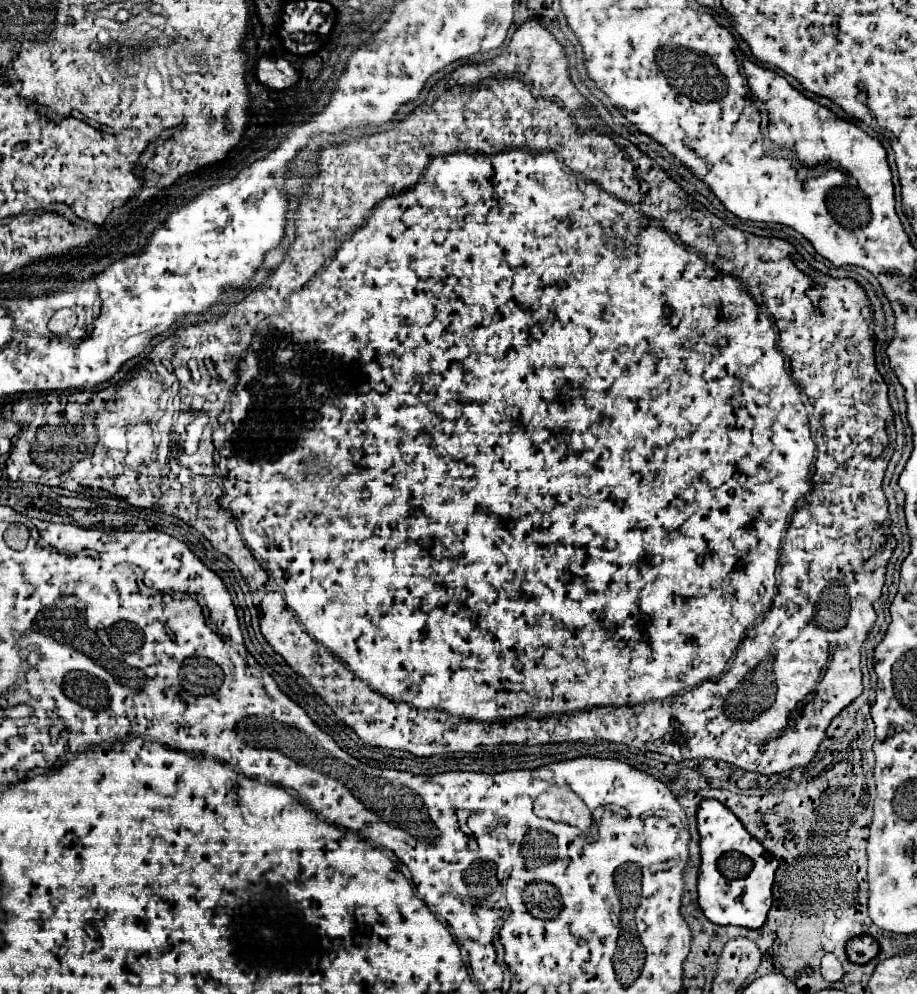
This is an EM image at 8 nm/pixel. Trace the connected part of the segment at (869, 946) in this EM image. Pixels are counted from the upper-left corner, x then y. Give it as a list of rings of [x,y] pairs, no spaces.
[[[858,936],[858,938],[852,938],[848,944],[846,944],[846,952],[848,952],[848,958],[854,962],[854,964],[866,964],[868,960],[872,960],[876,954],[878,954],[880,946],[878,942],[872,938],[872,936]]]

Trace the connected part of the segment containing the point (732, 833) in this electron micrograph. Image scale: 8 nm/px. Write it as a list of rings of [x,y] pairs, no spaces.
[[[704,800],[698,808],[700,832],[700,876],[698,904],[704,916],[714,924],[734,924],[744,928],[762,928],[772,906],[772,884],[778,860],[766,858],[766,848],[754,840],[742,822],[718,800]]]

